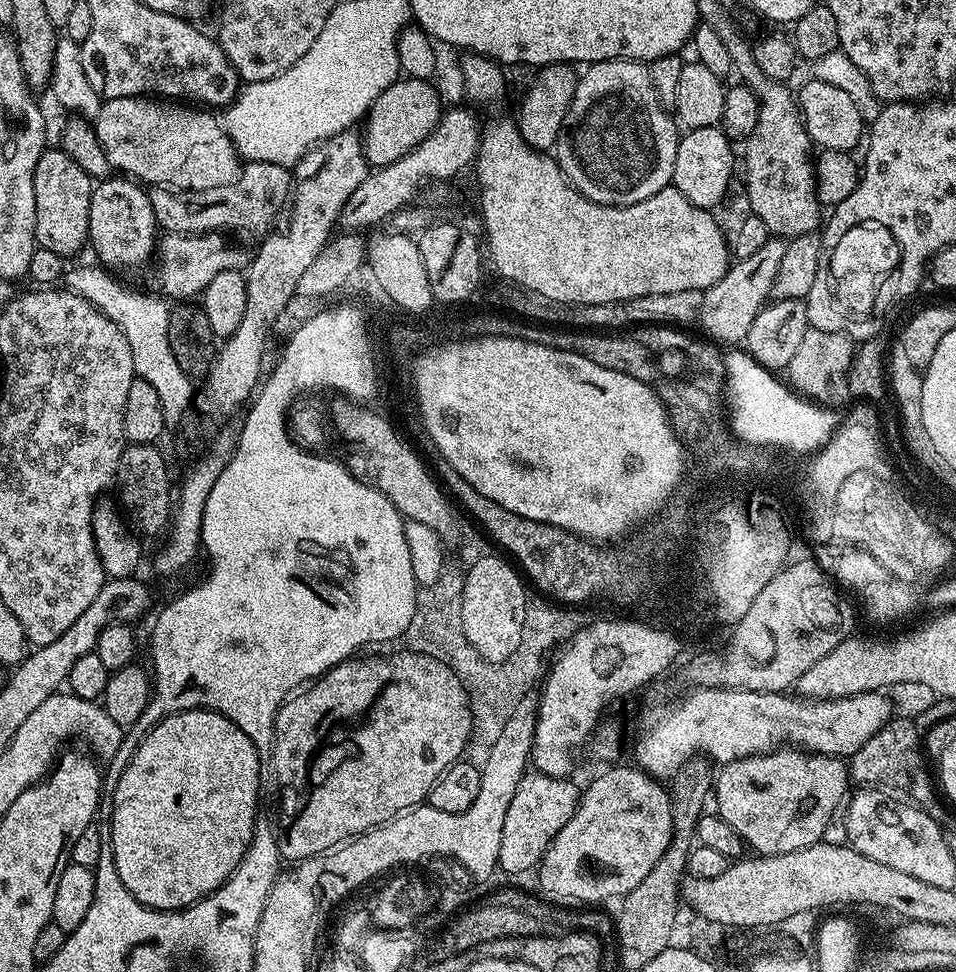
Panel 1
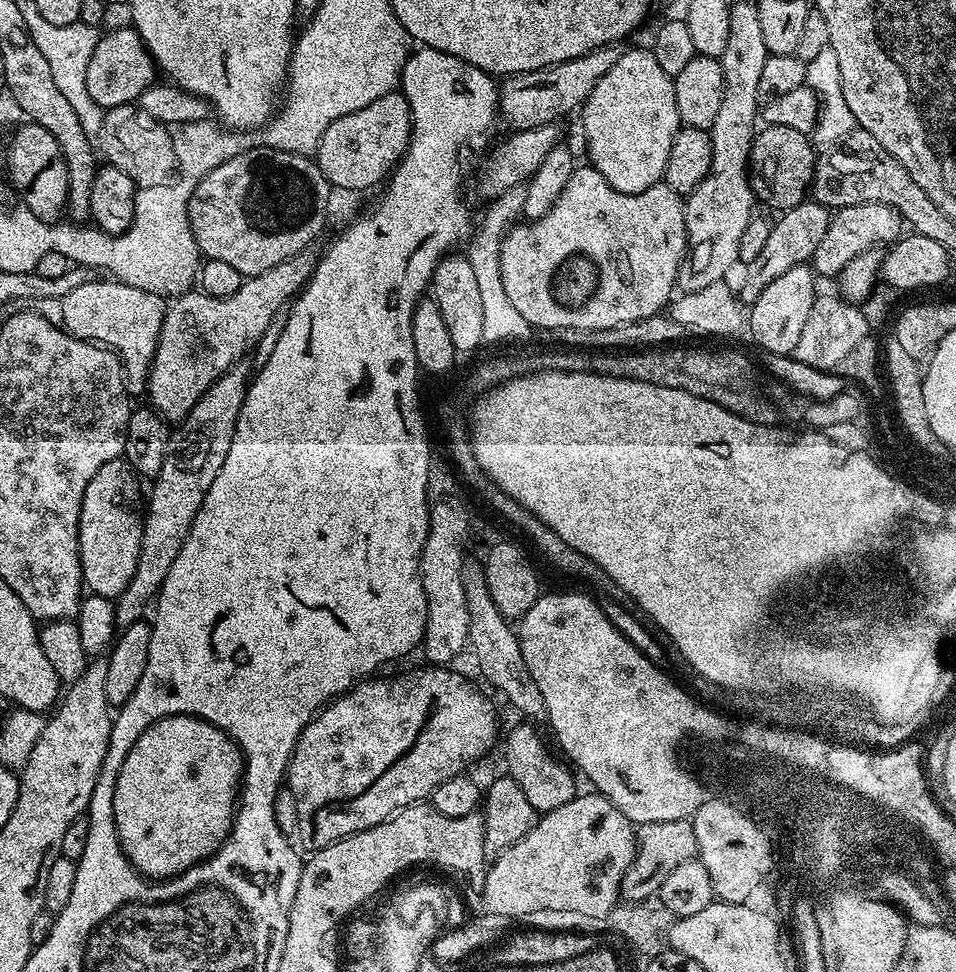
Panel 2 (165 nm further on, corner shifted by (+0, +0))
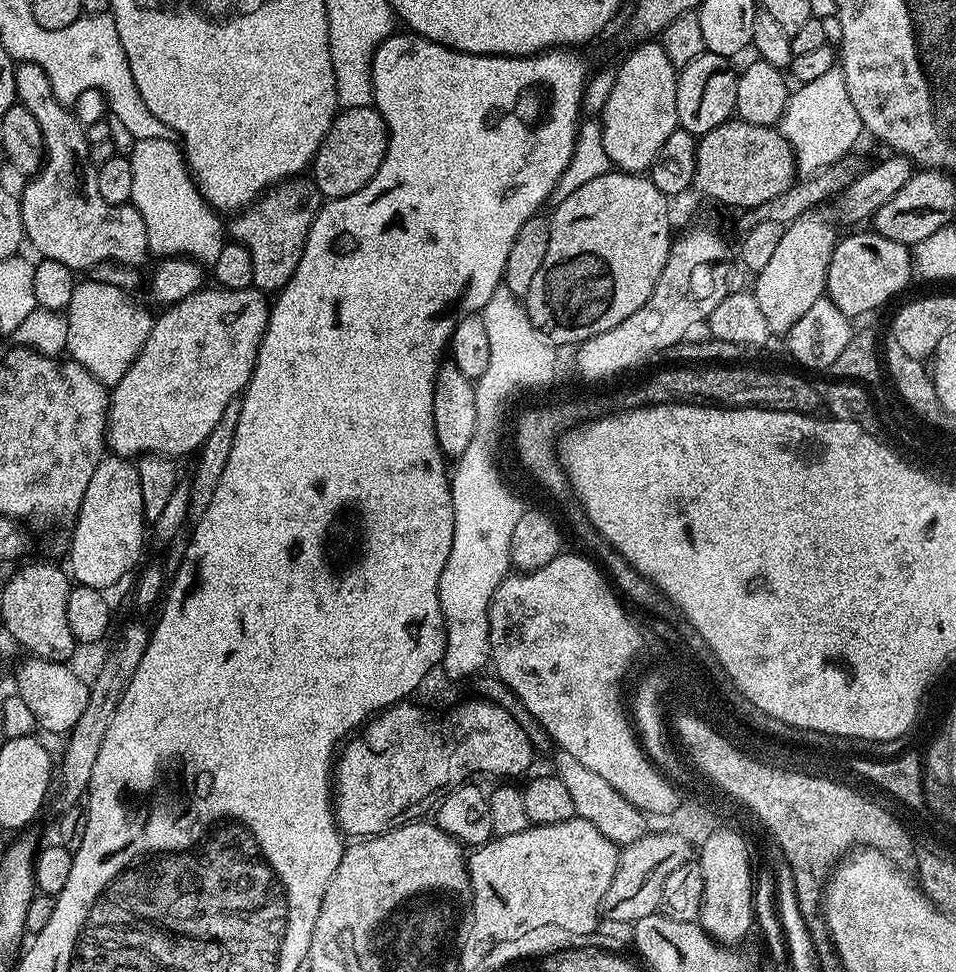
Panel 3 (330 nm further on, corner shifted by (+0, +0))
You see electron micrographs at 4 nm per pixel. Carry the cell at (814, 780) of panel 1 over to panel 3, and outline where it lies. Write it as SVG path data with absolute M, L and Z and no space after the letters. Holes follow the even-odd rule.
M716 826L699 845L698 863L702 870L702 910L699 925L713 940L724 946L739 945L739 940L754 928L754 872L748 857L748 844L732 828Z

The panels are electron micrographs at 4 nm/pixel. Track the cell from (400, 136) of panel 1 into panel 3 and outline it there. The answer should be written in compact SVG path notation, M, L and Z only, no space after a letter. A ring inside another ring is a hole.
M345 108L337 111L326 138L316 151L316 157L310 165L310 178L318 186L321 197L328 200L346 198L358 194L382 166L382 158L388 149L388 127L382 114L375 108Z

